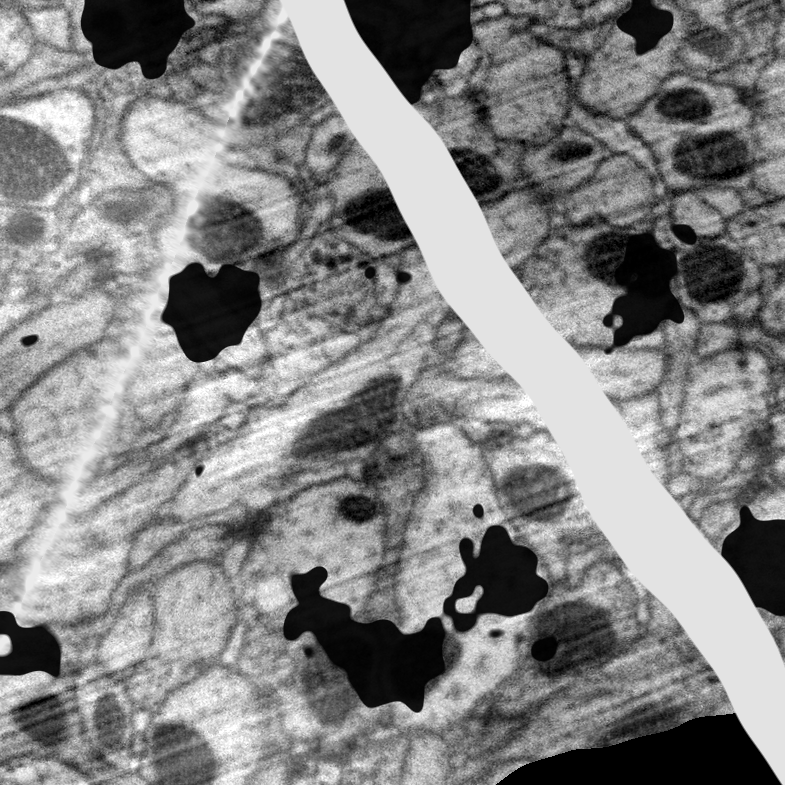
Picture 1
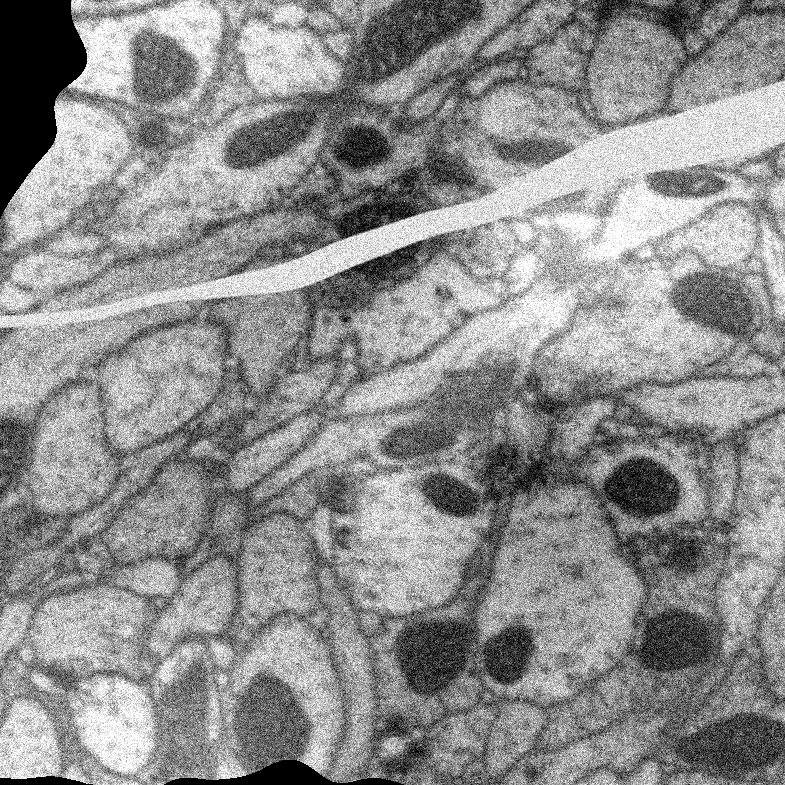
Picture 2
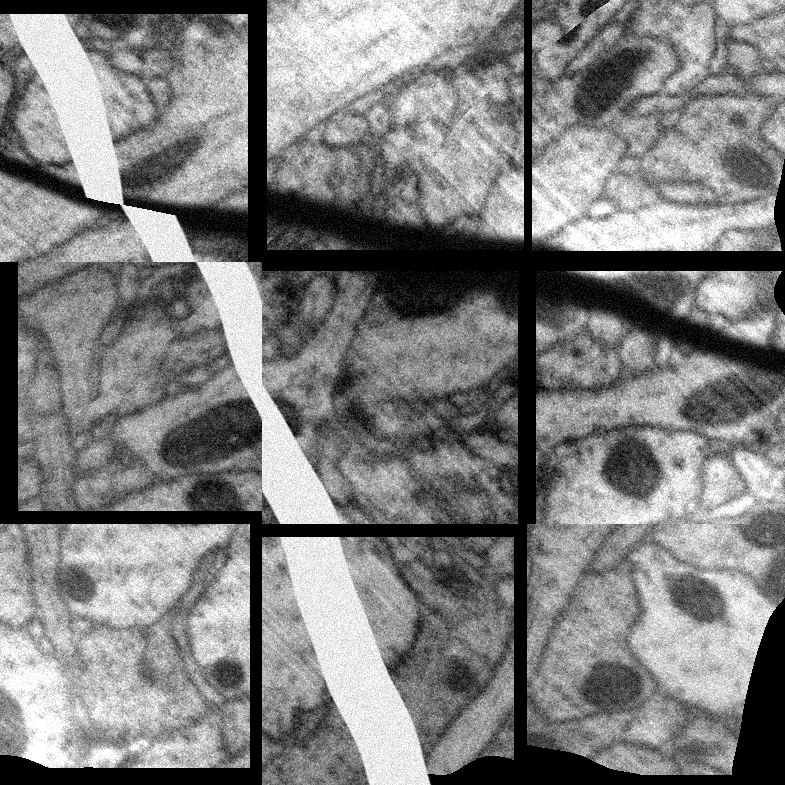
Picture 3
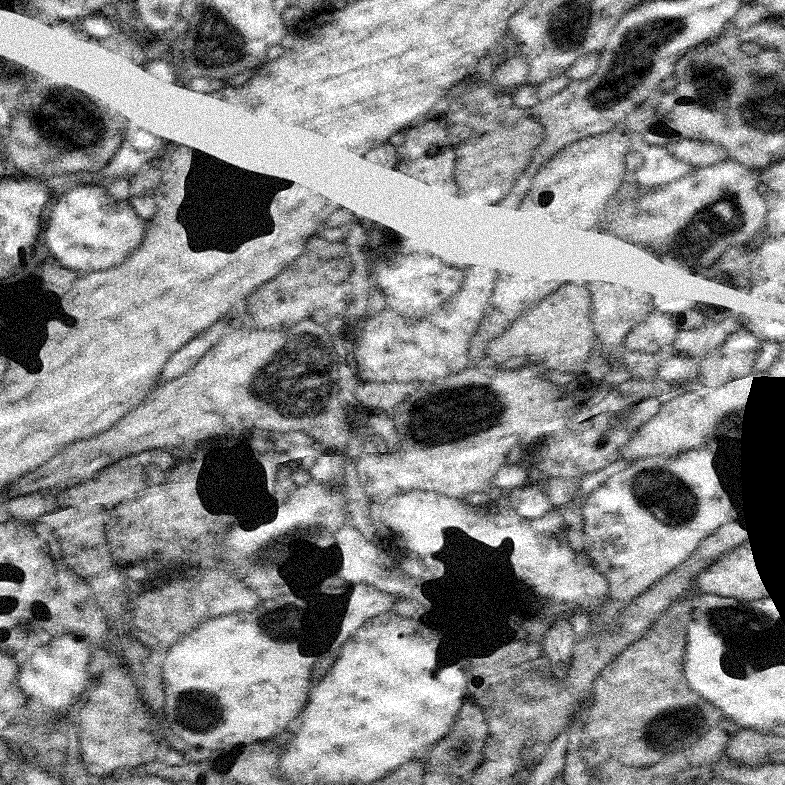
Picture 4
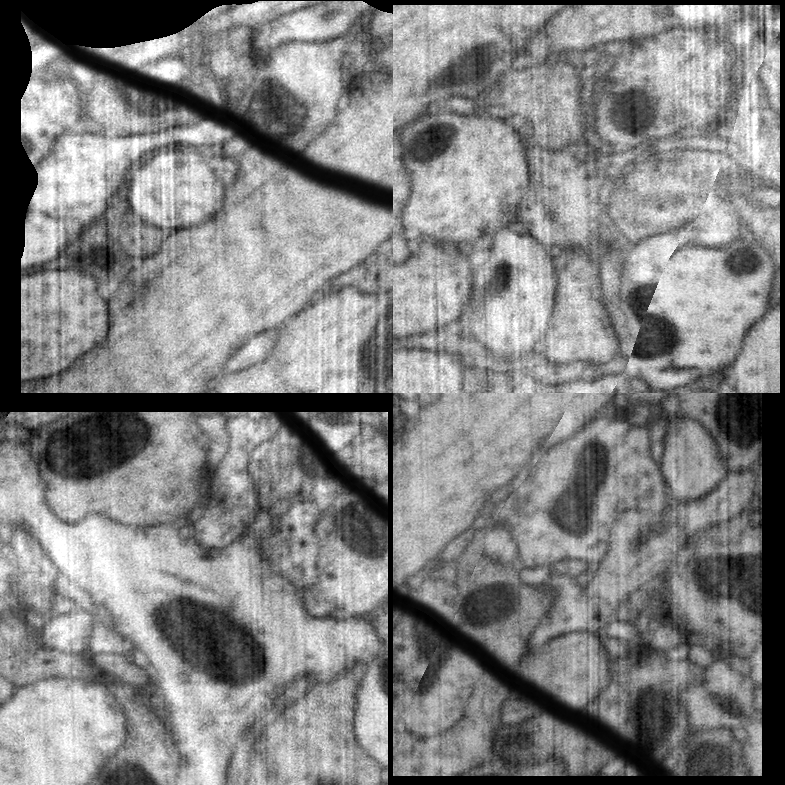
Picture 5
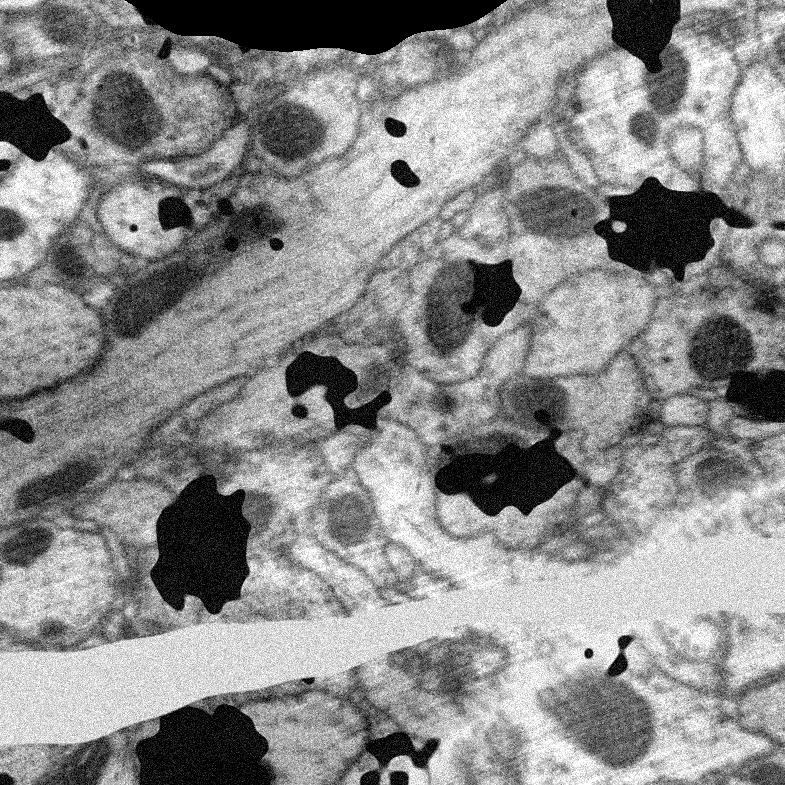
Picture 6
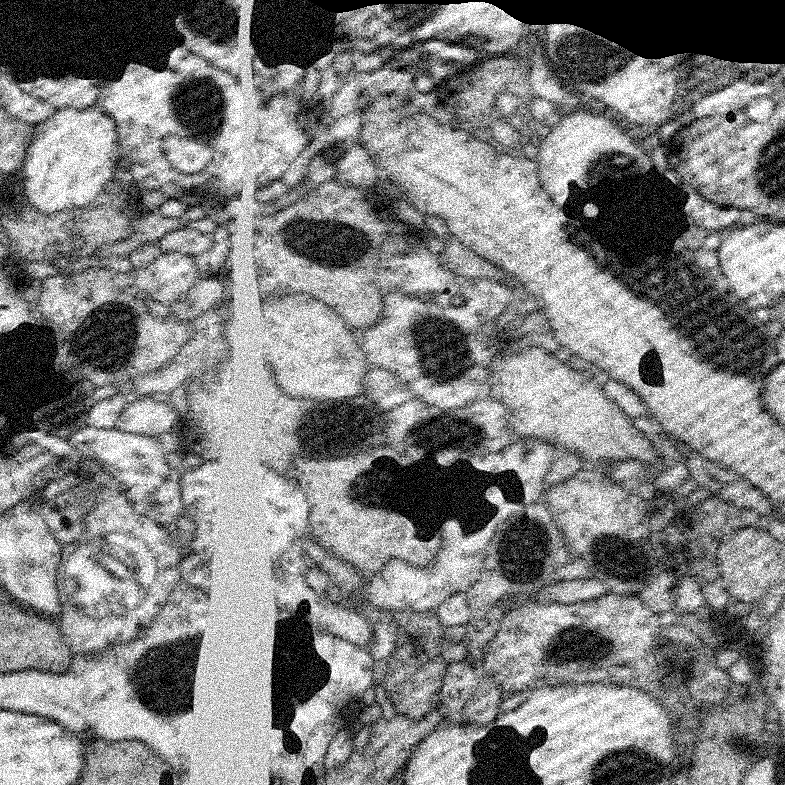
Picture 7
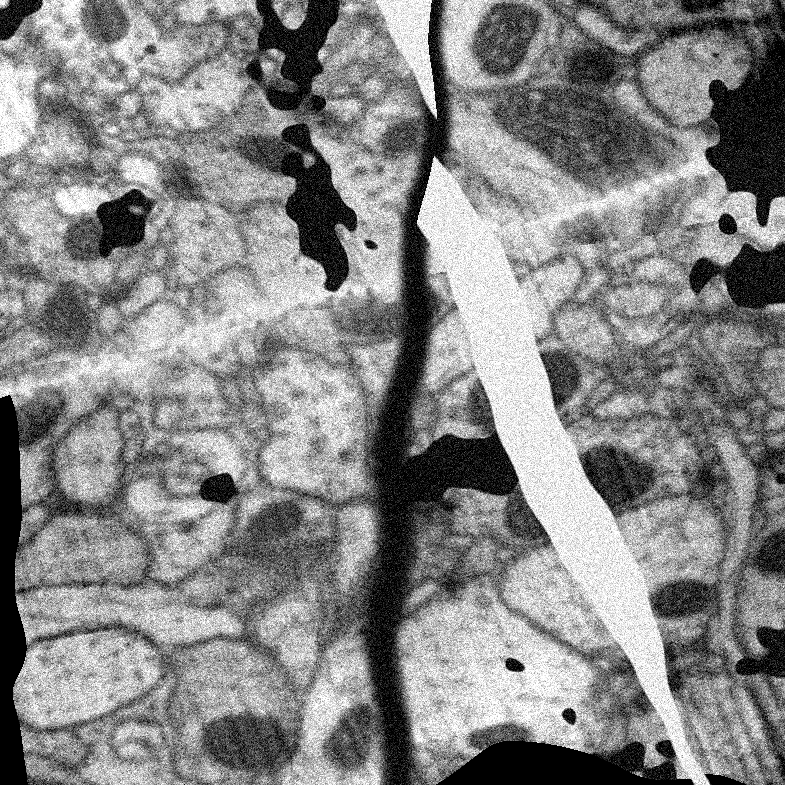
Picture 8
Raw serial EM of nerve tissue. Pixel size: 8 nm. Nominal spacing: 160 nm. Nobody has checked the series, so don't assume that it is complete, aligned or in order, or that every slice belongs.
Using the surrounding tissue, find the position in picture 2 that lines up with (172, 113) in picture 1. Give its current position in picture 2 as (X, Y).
(317, 54)

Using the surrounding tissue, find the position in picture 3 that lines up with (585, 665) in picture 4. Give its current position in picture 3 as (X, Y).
(506, 635)

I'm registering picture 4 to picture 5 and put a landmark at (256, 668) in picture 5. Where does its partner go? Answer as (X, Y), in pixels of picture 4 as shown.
(574, 623)

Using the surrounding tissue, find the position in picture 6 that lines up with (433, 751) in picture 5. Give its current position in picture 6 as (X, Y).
(464, 396)

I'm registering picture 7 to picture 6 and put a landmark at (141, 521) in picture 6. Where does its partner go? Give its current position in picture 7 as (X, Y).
(739, 572)

